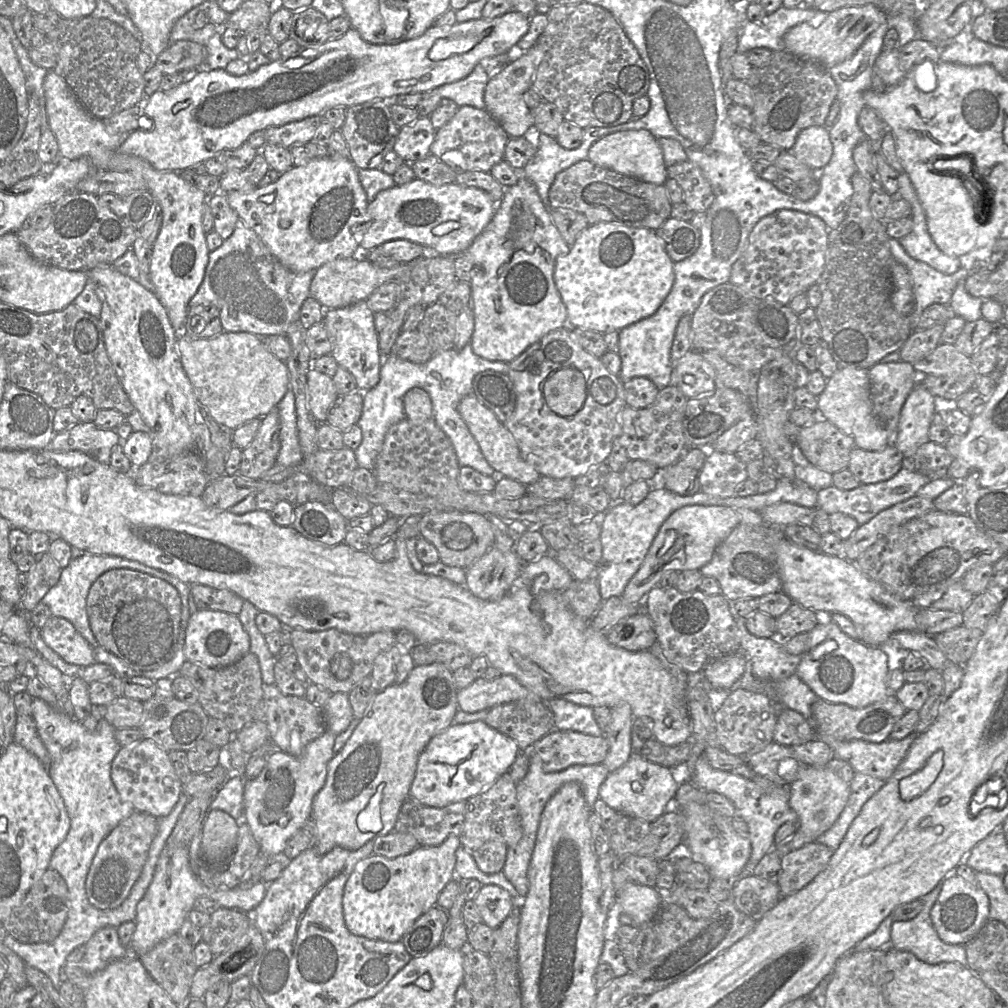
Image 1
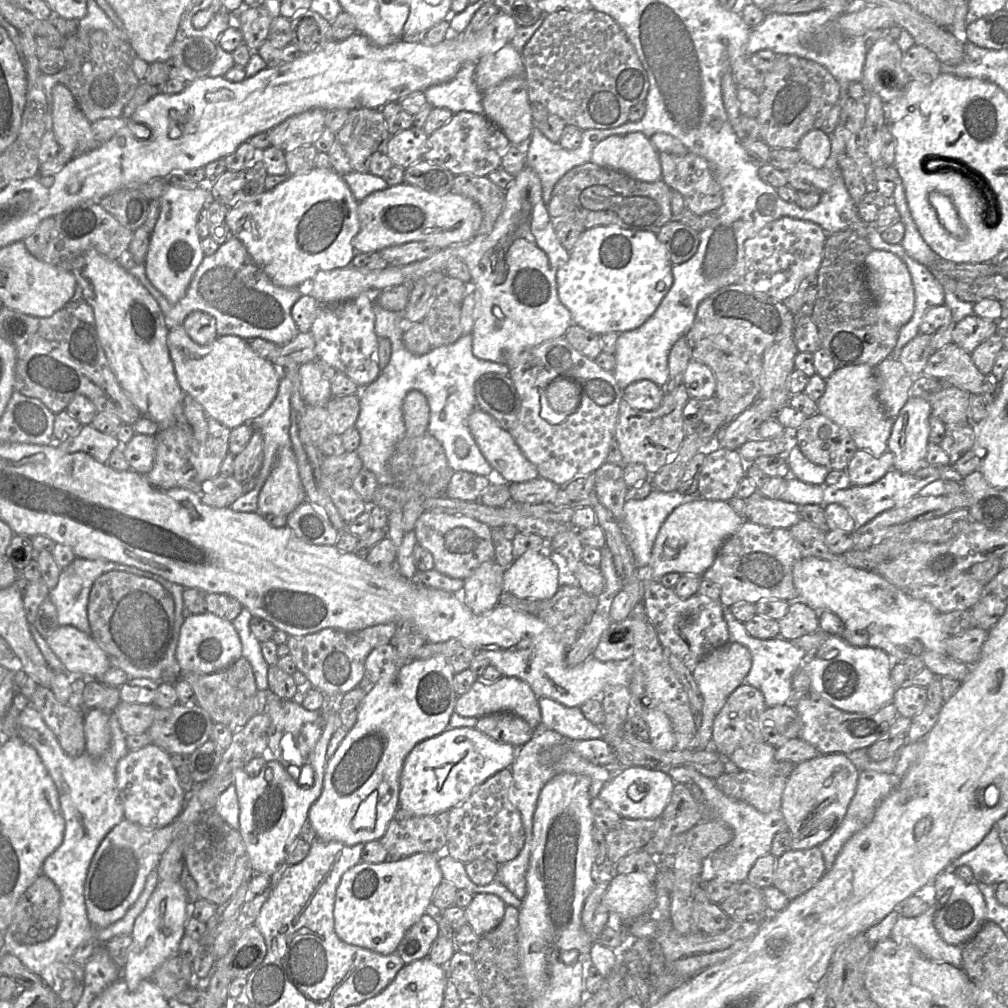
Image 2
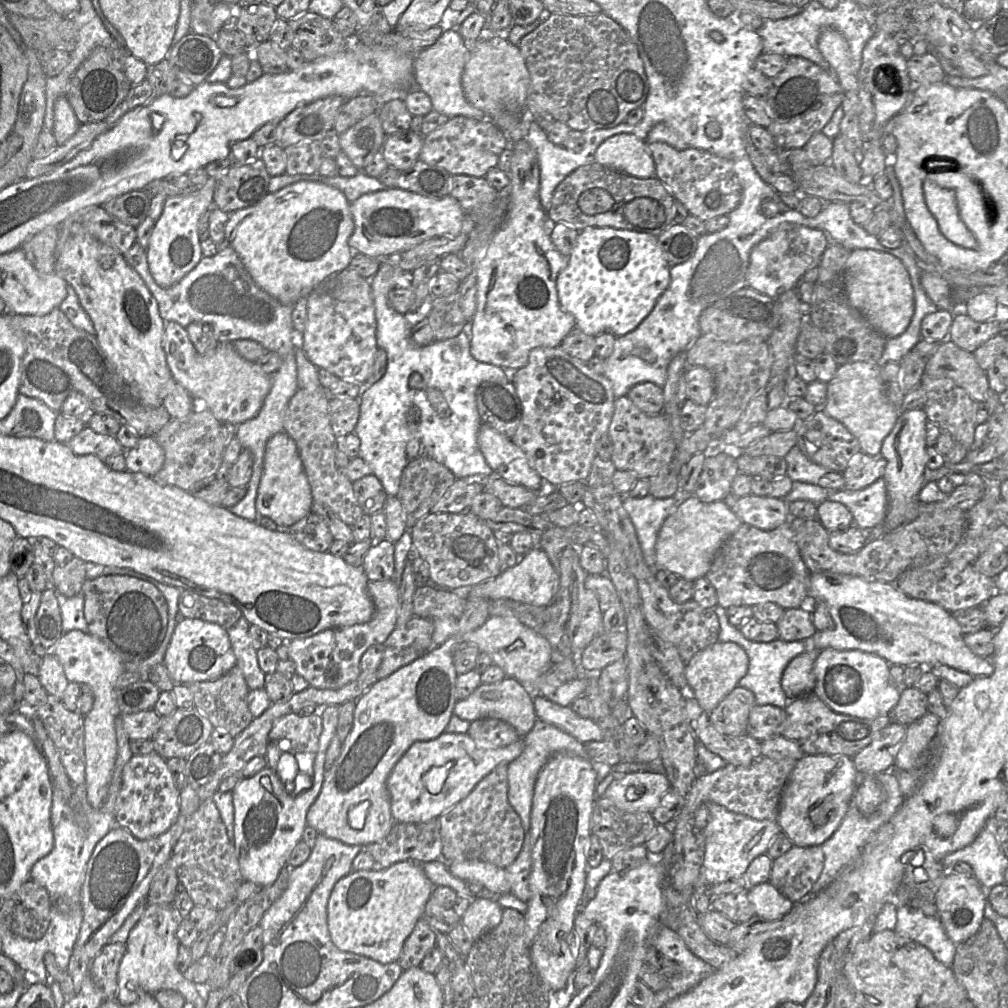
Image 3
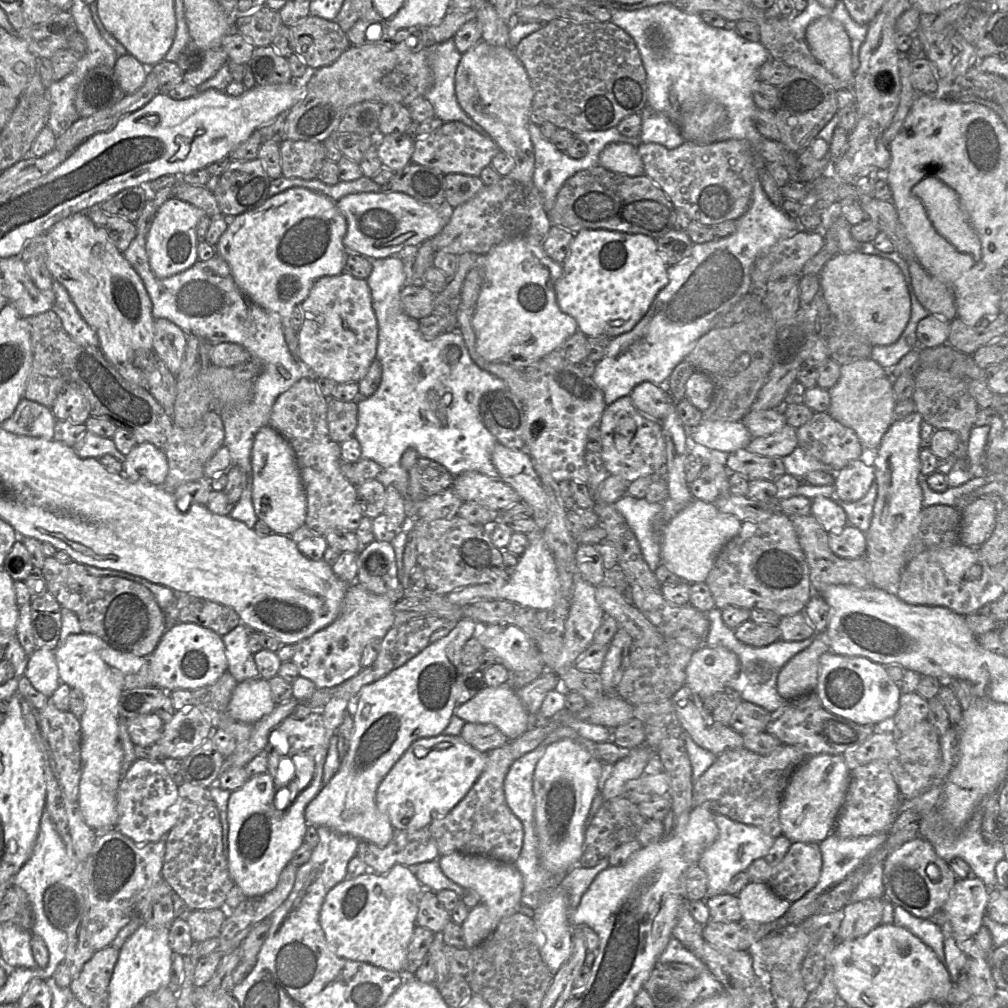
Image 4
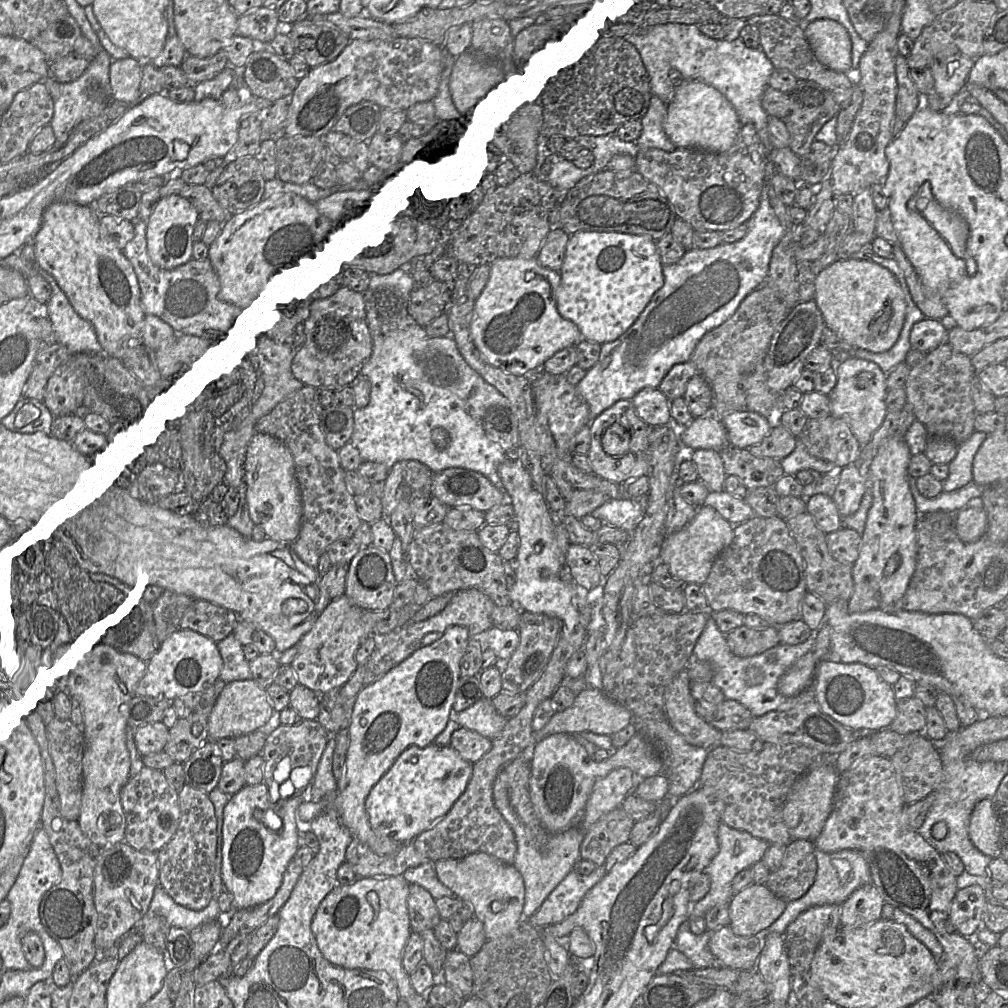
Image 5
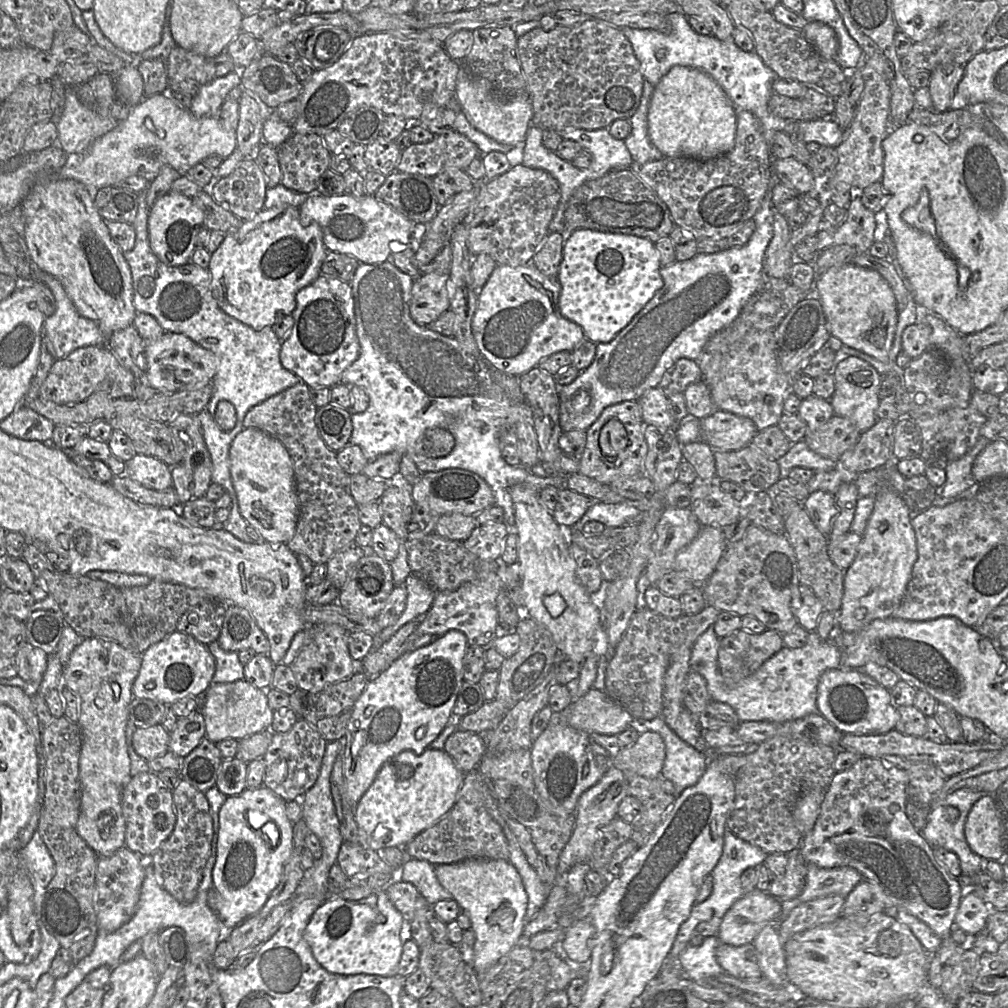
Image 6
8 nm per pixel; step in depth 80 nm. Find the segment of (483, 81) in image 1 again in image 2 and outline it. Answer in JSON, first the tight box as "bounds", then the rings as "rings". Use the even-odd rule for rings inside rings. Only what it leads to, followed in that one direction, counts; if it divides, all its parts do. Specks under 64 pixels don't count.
{"bounds":[424,61,484,114],"rings":[[[477,61],[466,62],[452,80],[427,88],[424,91],[427,103],[433,108],[447,108],[453,114],[460,111],[484,114],[482,107],[483,92],[478,89],[474,79],[476,64]]]}

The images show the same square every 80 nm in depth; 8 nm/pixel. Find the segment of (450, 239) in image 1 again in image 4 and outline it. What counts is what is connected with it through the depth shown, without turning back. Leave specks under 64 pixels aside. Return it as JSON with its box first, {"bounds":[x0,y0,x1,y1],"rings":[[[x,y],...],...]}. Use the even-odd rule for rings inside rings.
{"bounds":[336,192,454,259],"rings":[[[401,192],[349,194],[336,201],[336,206],[347,222],[343,238],[345,248],[368,259],[390,257],[407,246],[418,247],[432,239],[442,231],[454,209],[446,202],[440,207],[422,204]]]}

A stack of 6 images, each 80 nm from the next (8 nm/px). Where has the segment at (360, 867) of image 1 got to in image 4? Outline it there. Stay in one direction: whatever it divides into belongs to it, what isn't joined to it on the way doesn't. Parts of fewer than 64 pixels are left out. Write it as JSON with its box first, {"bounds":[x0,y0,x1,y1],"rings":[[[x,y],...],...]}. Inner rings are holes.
{"bounds":[319,865,424,982],"rings":[[[395,865],[386,874],[368,870],[356,878],[345,878],[327,893],[320,910],[319,923],[329,947],[341,958],[369,963],[400,973],[402,982],[406,978],[414,977],[410,972],[404,971],[404,967],[408,945],[416,927],[419,901],[424,890],[412,869],[403,865]]]}

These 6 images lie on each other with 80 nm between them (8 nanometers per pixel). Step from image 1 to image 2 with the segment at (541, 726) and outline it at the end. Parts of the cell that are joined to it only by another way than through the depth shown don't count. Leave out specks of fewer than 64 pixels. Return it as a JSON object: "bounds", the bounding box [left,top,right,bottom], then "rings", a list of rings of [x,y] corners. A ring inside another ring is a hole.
{"bounds":[475,712,534,748],"rings":[[[511,712],[482,716],[475,728],[497,742],[511,744],[516,748],[526,744],[534,733],[534,729],[524,719]]]}

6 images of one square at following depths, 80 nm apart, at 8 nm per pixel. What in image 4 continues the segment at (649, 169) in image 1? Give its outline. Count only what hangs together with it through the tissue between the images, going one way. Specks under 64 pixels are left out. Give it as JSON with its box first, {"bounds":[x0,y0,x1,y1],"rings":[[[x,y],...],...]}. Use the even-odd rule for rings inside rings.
{"bounds":[599,143,645,176],"rings":[[[628,143],[608,144],[599,155],[599,165],[610,171],[628,176],[645,174],[638,148]]]}

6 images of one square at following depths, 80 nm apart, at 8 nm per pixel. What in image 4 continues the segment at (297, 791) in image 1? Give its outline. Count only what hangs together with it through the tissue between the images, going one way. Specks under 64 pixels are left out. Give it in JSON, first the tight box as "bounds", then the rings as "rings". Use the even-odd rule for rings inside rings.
{"bounds":[228,699,353,898],"rings":[[[332,699],[322,709],[321,715],[326,728],[326,738],[322,748],[314,757],[313,779],[290,801],[285,810],[275,806],[277,787],[268,773],[255,775],[239,789],[232,791],[228,799],[228,870],[235,885],[240,887],[246,898],[256,897],[273,890],[283,868],[290,863],[294,852],[304,842],[307,829],[305,809],[323,787],[323,767],[329,742],[347,712],[349,701],[353,699]]]}

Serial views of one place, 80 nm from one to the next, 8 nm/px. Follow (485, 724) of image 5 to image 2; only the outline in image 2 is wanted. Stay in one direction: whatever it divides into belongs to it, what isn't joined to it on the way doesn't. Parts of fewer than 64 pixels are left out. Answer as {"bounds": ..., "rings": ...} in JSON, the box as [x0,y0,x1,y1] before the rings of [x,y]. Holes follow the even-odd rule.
{"bounds":[454,676,541,729],"rings":[[[503,676],[497,681],[478,679],[467,693],[457,697],[454,711],[463,717],[476,718],[497,712],[511,712],[534,729],[541,724],[538,700],[530,686],[519,678]]]}

